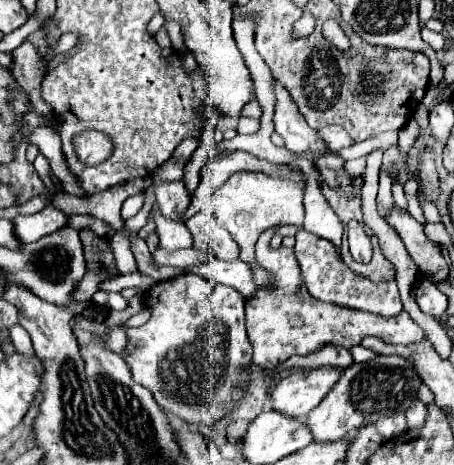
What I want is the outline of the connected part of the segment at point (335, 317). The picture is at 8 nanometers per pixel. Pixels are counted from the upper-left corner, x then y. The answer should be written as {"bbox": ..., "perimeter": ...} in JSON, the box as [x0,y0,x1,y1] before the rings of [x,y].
{"bbox":[246,229,424,370],"perimeter":[[[272,229],[264,231],[258,239],[258,265],[272,273],[272,285],[258,287],[256,293],[246,301],[246,331],[253,348],[252,361],[256,365],[272,370],[282,365],[292,355],[308,355],[324,345],[342,345],[350,349],[364,337],[374,335],[384,343],[416,343],[424,339],[424,331],[412,321],[406,309],[396,317],[376,317],[362,309],[352,309],[336,303],[324,303],[314,299],[300,277],[300,265],[294,249],[270,249]]]}

